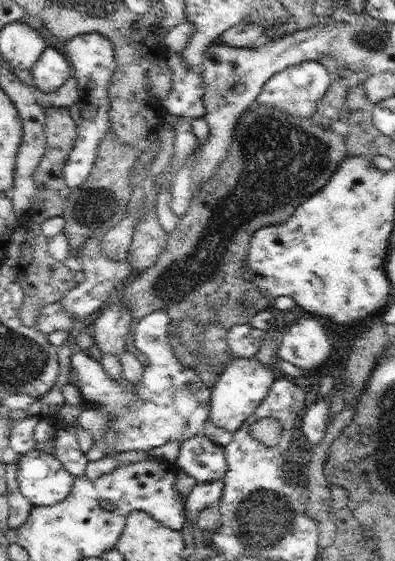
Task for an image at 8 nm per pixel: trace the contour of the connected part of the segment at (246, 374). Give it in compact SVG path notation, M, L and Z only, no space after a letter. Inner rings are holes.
M235 358L231 360L226 370L218 377L211 387L211 408L209 409L209 421L217 428L225 428L234 433L241 427L243 421L255 413L259 403L267 397L271 385L275 383L273 370L262 366L259 360L252 358Z

